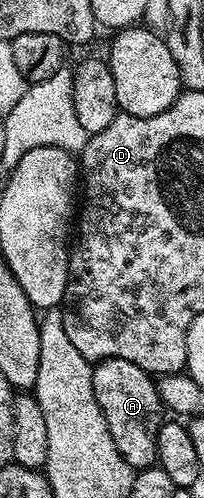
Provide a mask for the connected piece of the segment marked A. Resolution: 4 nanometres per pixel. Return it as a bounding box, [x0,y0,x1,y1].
[92,357,166,469]

